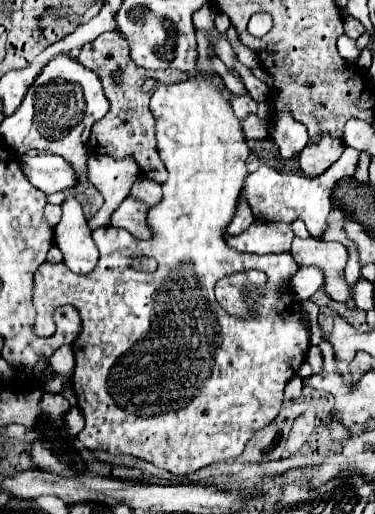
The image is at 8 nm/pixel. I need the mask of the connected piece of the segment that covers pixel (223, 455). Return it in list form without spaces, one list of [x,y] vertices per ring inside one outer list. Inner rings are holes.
[[[195,74],[191,76],[189,82],[181,82],[181,84],[171,84],[171,86],[159,86],[153,96],[151,96],[151,110],[153,116],[157,118],[157,150],[165,162],[165,168],[169,172],[169,180],[163,182],[163,198],[161,202],[149,206],[147,210],[147,226],[151,228],[153,236],[149,240],[137,240],[133,238],[127,230],[121,228],[113,228],[113,226],[103,226],[93,230],[93,242],[99,248],[99,264],[89,272],[89,274],[75,274],[69,272],[69,268],[65,268],[65,262],[43,262],[35,274],[35,284],[33,284],[33,306],[36,310],[36,319],[34,332],[38,336],[46,337],[52,335],[53,322],[52,316],[57,306],[69,304],[73,308],[79,310],[81,314],[81,334],[77,336],[77,340],[73,342],[73,352],[75,352],[75,372],[71,376],[71,386],[75,390],[79,408],[85,416],[85,428],[77,434],[77,440],[81,444],[85,444],[91,450],[103,450],[103,452],[111,452],[111,454],[131,454],[139,460],[147,460],[151,464],[155,464],[157,468],[163,468],[167,472],[173,474],[189,474],[195,472],[197,468],[203,468],[207,464],[213,462],[221,462],[221,460],[229,460],[229,458],[239,458],[243,452],[243,446],[247,444],[247,440],[261,430],[263,426],[267,426],[269,422],[275,420],[275,416],[279,414],[281,402],[283,402],[283,388],[285,384],[299,372],[307,350],[309,350],[309,328],[305,324],[303,318],[303,308],[297,300],[297,296],[293,296],[291,290],[291,278],[293,274],[299,270],[297,262],[293,260],[293,256],[289,252],[283,254],[249,254],[249,252],[233,252],[233,248],[229,248],[229,244],[225,244],[227,240],[227,226],[233,220],[233,208],[237,208],[237,200],[239,200],[239,192],[243,186],[243,178],[247,174],[247,166],[245,160],[249,158],[251,150],[245,144],[245,136],[241,132],[241,120],[235,118],[229,100],[223,92],[219,92],[211,82],[205,80],[203,74]],[[129,254],[147,254],[153,256],[159,266],[155,272],[147,274],[147,272],[135,272],[127,266],[127,258]],[[243,270],[261,270],[267,274],[267,286],[263,288],[248,288],[245,294],[249,296],[249,306],[255,309],[255,314],[249,320],[239,320],[229,316],[215,300],[215,284],[225,278],[231,276],[235,272],[243,272]]]

